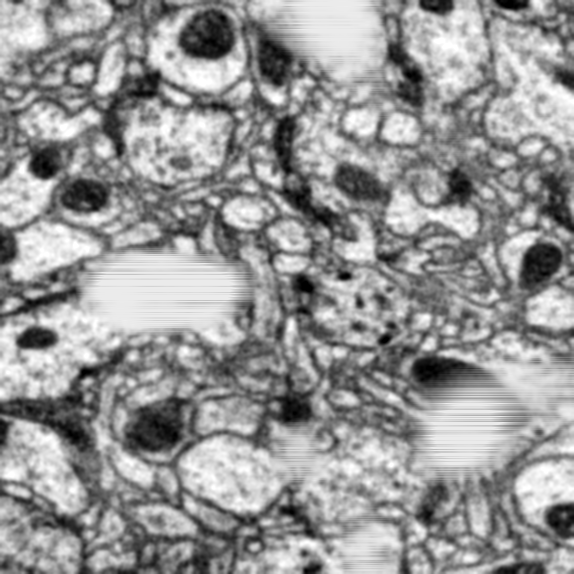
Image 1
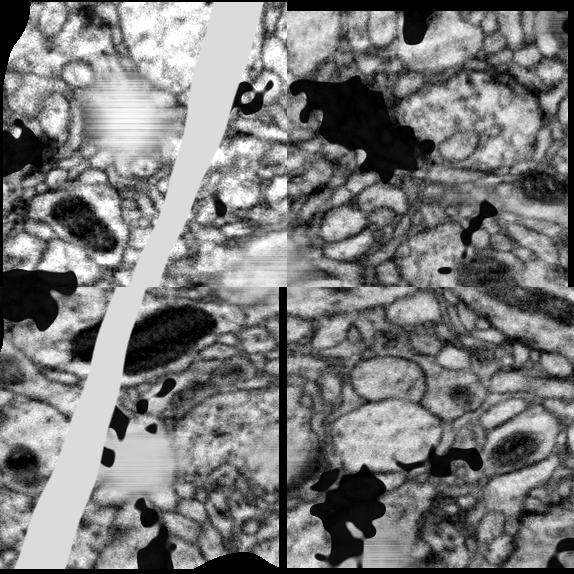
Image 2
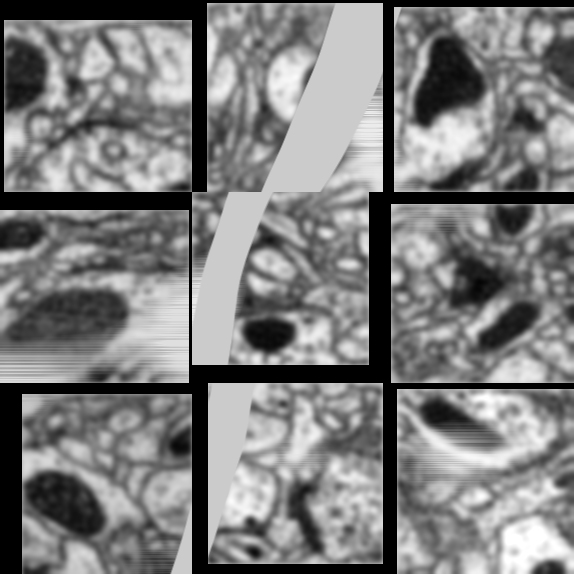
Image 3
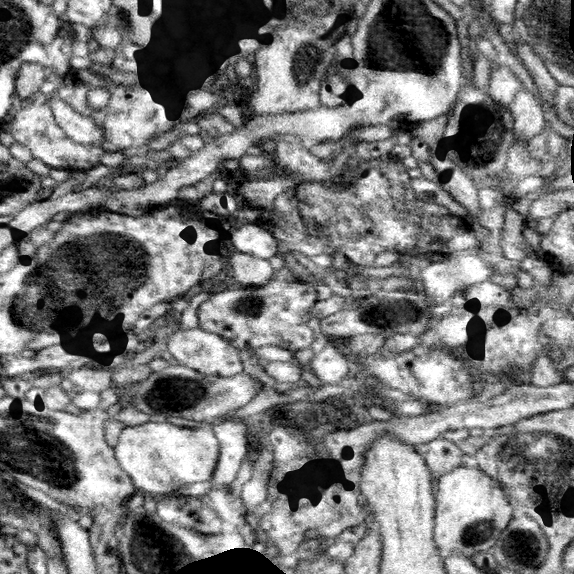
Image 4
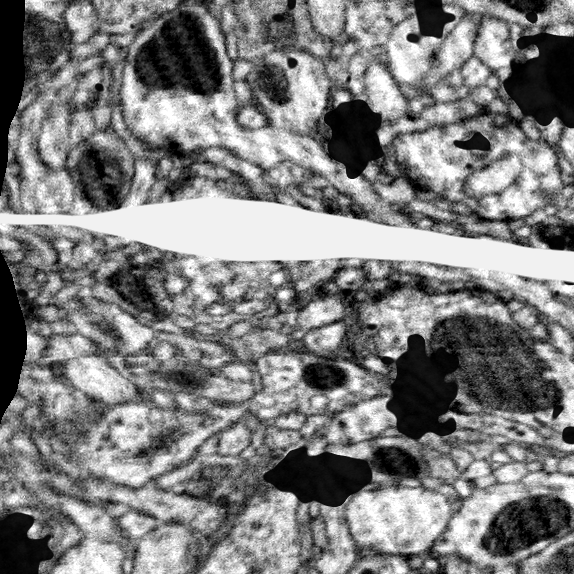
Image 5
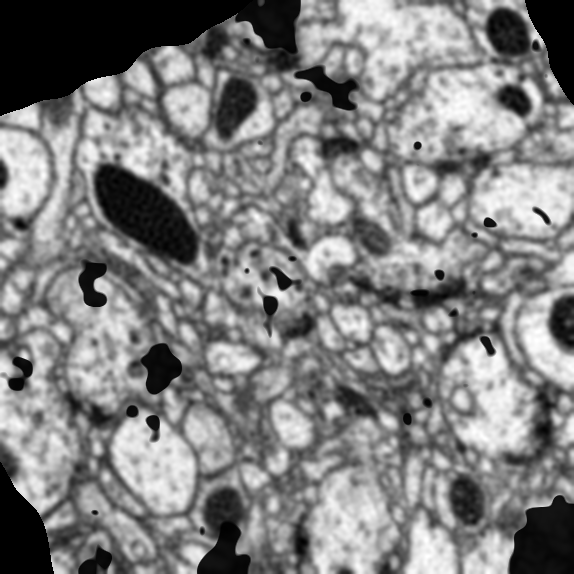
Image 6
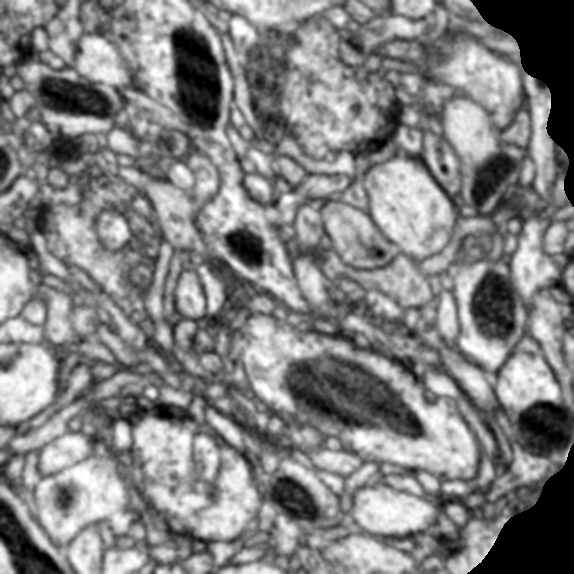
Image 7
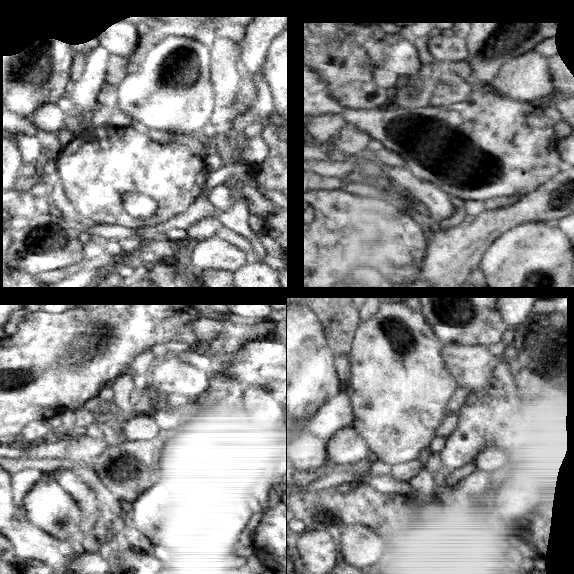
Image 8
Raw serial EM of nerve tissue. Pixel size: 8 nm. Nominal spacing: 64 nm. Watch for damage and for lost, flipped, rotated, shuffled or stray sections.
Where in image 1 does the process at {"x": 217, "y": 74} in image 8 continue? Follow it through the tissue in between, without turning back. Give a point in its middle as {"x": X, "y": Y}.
{"x": 266, "y": 3}

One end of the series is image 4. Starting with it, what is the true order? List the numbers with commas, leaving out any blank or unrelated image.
4, 5, 3, 7, 2, 8, 6, 1

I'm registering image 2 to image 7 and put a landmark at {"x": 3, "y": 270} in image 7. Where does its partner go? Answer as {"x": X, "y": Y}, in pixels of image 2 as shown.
{"x": 178, "y": 67}

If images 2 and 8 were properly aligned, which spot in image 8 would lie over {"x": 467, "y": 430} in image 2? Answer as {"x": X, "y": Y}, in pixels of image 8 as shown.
{"x": 111, "y": 502}

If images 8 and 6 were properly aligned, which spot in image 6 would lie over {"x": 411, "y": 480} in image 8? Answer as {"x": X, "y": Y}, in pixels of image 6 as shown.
{"x": 366, "y": 138}

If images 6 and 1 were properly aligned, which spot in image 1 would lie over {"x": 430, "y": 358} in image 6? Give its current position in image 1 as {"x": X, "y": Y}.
{"x": 229, "y": 179}

